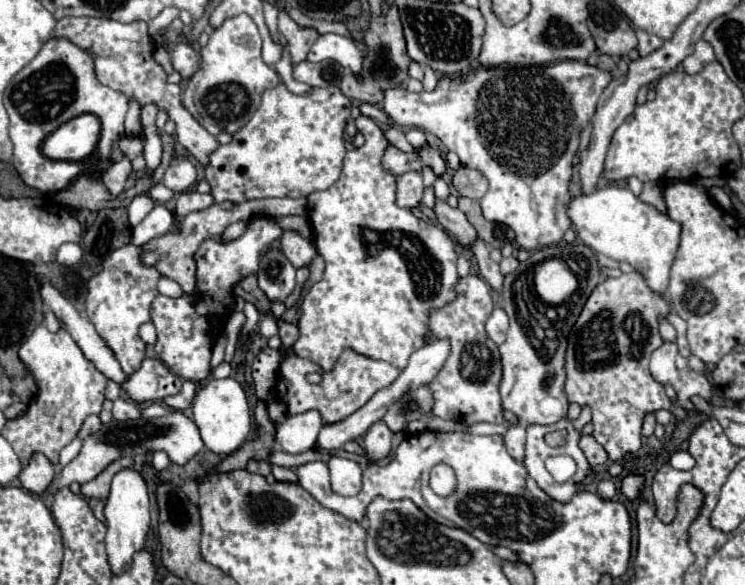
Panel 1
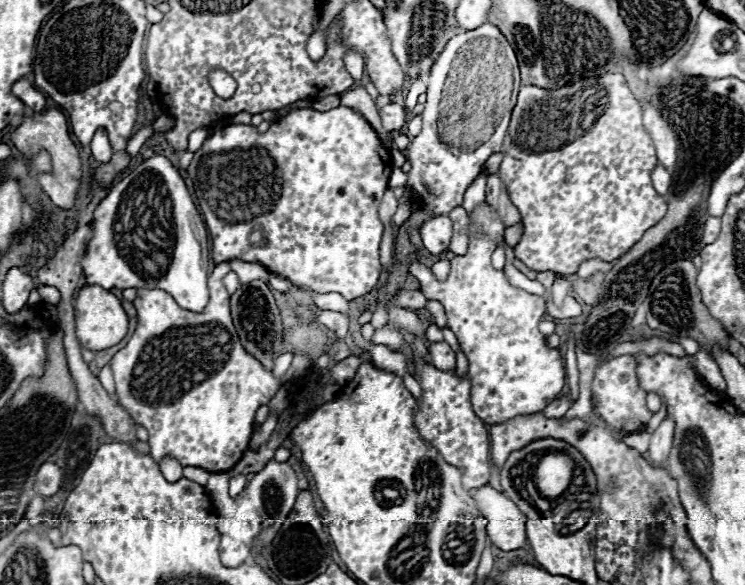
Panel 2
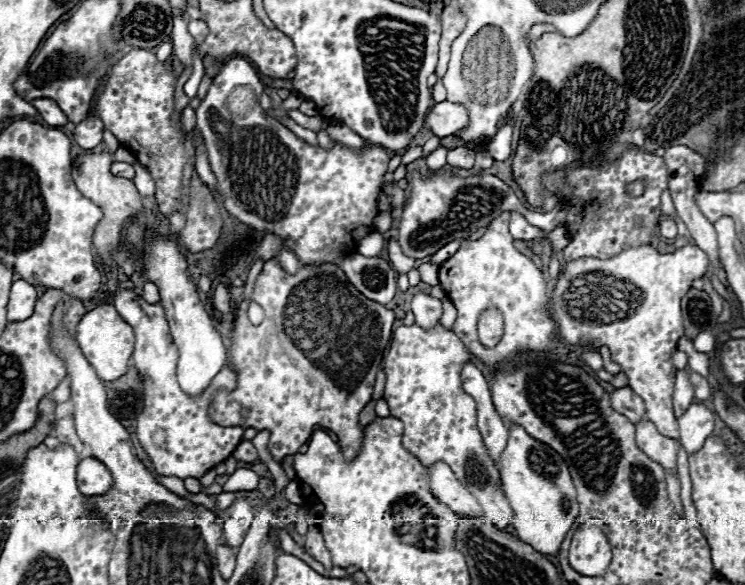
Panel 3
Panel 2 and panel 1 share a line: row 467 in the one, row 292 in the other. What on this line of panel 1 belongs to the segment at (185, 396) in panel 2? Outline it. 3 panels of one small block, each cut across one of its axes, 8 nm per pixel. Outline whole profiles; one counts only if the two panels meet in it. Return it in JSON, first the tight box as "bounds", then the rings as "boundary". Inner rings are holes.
{"bounds":[150,216,282,382],"boundary":[[[254,216],[246,228],[246,232],[230,242],[222,242],[220,238],[208,238],[200,244],[200,248],[194,254],[196,260],[196,294],[182,294],[180,298],[168,298],[158,294],[150,306],[150,318],[152,324],[156,326],[158,332],[158,340],[154,344],[154,350],[158,354],[158,358],[182,380],[192,380],[192,382],[202,382],[208,378],[208,364],[210,364],[210,356],[212,356],[212,348],[214,348],[214,334],[216,330],[222,328],[224,320],[232,316],[234,312],[234,294],[230,292],[234,288],[234,284],[238,284],[242,278],[248,278],[252,274],[256,274],[258,270],[258,262],[260,262],[260,252],[266,250],[274,240],[278,240],[282,236],[282,230],[272,222],[266,220],[264,216]]]}

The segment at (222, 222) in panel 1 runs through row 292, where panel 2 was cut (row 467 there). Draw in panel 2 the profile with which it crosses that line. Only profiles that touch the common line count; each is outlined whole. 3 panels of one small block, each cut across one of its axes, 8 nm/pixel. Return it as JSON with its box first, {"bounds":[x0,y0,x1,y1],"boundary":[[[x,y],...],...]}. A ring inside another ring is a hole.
{"bounds":[184,466,210,486],"boundary":[[[186,466],[186,468],[184,468],[184,476],[186,476],[188,480],[200,484],[200,486],[206,486],[206,482],[208,482],[208,478],[210,478],[210,472],[206,472],[206,470],[202,470],[202,468]]]}

